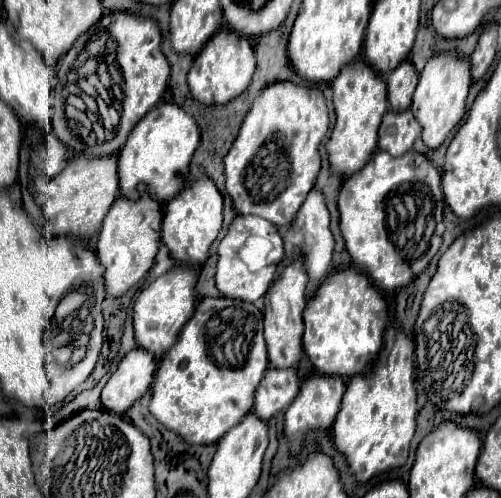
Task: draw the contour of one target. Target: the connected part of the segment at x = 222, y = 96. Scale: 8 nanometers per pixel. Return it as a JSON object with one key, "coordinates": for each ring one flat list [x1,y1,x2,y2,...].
{"coordinates":[[220,30,216,34,216,38,212,38,212,42,208,42,208,46,204,46,204,54,200,54,200,58,194,58,192,70,188,74,188,86,190,86,190,94,202,102,202,104,226,104,230,100,234,100,236,96,240,96,254,74,254,48,250,44,248,38,238,36,236,32,230,30]]}

